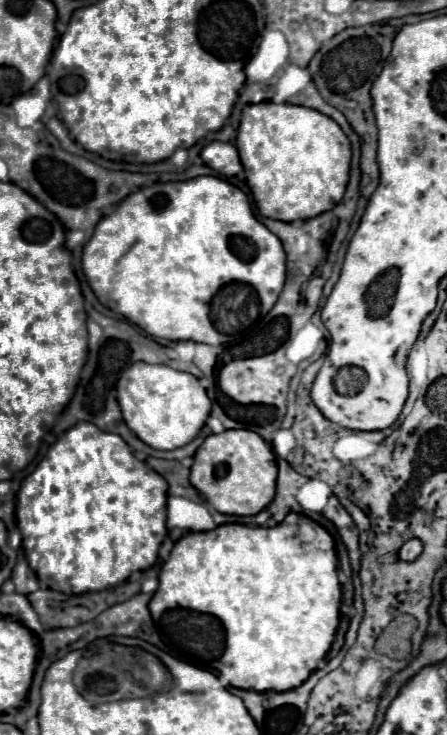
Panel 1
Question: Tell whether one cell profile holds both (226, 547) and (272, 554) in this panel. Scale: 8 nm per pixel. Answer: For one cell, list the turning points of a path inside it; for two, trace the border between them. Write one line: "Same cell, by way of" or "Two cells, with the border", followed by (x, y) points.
Same cell, by way of (249, 556)

